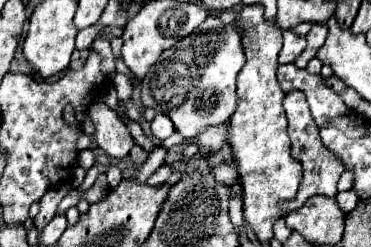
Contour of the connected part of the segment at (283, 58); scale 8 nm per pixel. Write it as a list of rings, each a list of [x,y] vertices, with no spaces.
[[[284,31],[284,45],[278,55],[280,63],[294,63],[294,59],[304,51],[306,39],[300,35],[294,35],[292,31]]]

